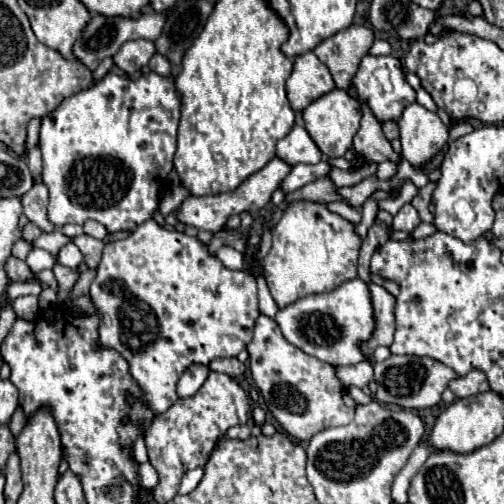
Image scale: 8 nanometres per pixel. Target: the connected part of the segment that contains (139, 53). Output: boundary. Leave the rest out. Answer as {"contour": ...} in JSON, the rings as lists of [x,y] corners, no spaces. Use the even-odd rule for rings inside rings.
{"contour":[[[132,40],[120,48],[120,52],[114,56],[114,64],[124,70],[126,74],[134,74],[142,66],[148,64],[148,60],[156,54],[154,42],[150,40]]]}

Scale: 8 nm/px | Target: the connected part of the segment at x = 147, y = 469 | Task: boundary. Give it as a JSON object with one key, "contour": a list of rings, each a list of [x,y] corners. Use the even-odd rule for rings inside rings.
{"contour":[[[150,462],[140,464],[140,484],[142,484],[144,488],[152,490],[152,488],[156,486],[156,482],[158,482],[158,474],[156,474],[156,470],[152,468],[152,464],[150,464]]]}

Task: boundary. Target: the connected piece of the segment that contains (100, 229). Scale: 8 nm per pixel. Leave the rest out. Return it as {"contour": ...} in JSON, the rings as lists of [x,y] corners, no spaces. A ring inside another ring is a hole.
{"contour":[[[88,220],[86,224],[84,224],[84,232],[86,234],[90,234],[90,236],[94,236],[94,238],[98,238],[98,240],[104,240],[106,238],[106,228],[102,226],[102,224],[98,224],[98,222],[92,222],[92,220]]]}

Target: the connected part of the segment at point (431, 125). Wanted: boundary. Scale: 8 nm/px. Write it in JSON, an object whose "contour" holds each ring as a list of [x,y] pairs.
{"contour":[[[420,104],[406,106],[398,126],[404,148],[402,158],[406,158],[414,168],[420,168],[424,162],[428,162],[448,140],[448,130],[436,112],[430,112]]]}

